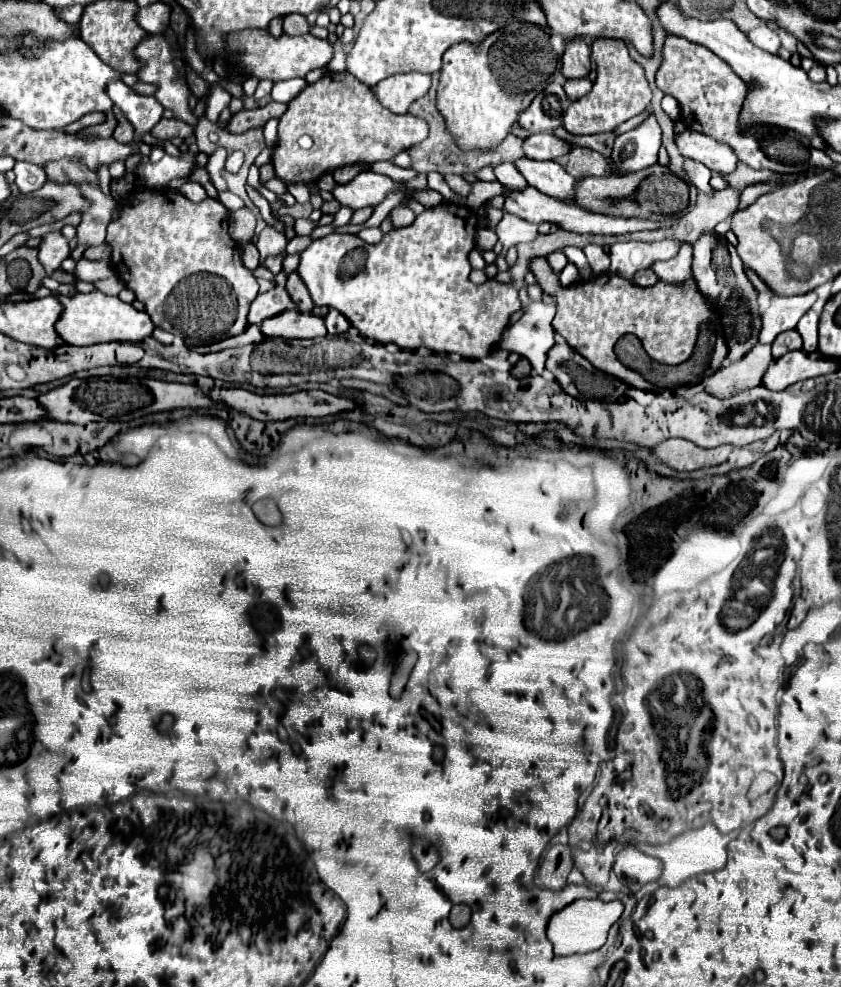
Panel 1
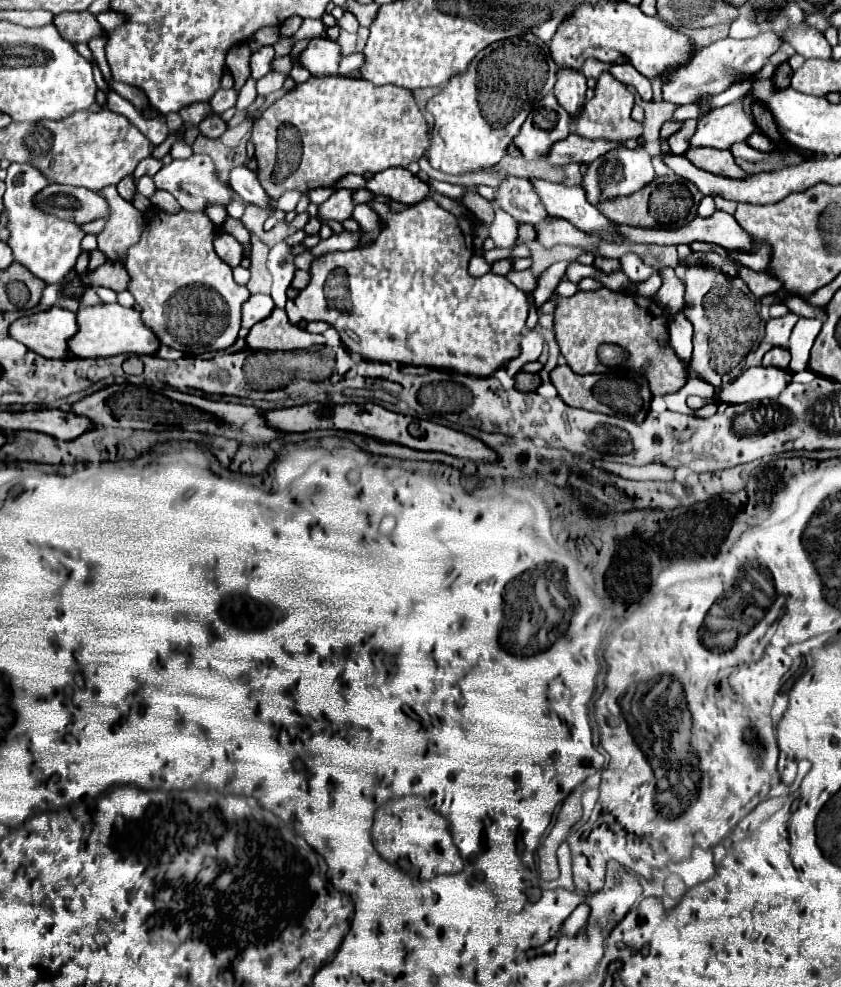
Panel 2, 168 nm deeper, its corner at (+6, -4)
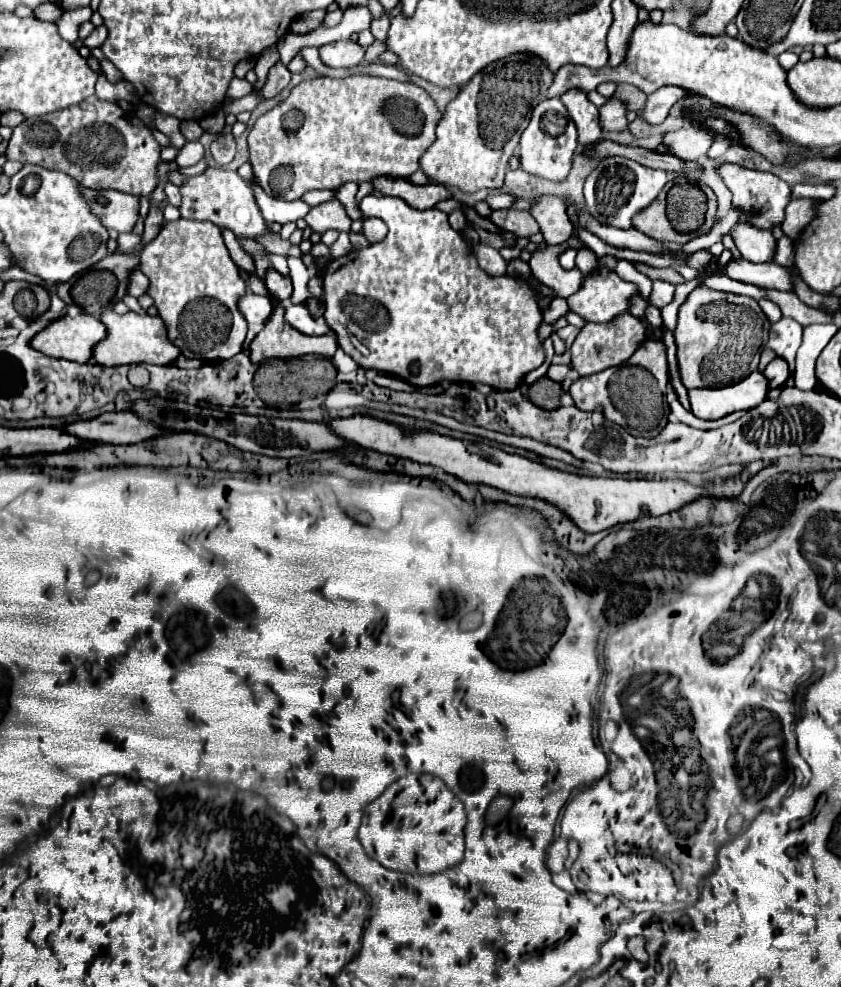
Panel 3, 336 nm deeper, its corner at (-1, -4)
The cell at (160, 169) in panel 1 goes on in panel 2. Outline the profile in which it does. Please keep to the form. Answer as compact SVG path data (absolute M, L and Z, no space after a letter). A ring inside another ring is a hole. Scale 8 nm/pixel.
M191 155L189 159L171 161L155 175L155 183L157 183L157 189L167 189L181 203L185 211L205 211L209 205L227 207L235 199L233 189L219 179L219 173L209 155Z

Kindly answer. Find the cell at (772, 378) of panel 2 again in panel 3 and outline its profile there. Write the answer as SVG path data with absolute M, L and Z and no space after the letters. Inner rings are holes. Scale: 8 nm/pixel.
M754 371L746 379L718 389L690 389L692 413L700 419L718 419L734 411L758 407L768 397L768 379Z

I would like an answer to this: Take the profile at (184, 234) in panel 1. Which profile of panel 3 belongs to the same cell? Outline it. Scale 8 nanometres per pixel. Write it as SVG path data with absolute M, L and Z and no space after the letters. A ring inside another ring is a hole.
M182 217L164 223L158 237L144 247L140 271L150 279L146 295L154 299L158 315L166 323L168 339L182 355L222 361L242 351L248 323L238 309L238 301L246 293L246 283L224 245L218 225Z

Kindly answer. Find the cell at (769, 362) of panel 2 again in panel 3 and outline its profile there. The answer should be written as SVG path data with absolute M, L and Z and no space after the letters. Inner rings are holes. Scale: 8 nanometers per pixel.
M774 357L768 367L764 369L766 373L766 379L770 381L770 387L780 387L786 383L786 379L790 377L790 369L788 369L788 363L782 359L782 357Z

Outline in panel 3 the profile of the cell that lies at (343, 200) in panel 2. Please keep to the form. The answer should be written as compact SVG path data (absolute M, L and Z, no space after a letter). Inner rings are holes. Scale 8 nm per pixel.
M330 199L326 203L312 207L312 211L304 219L308 227L312 227L312 231L318 233L324 233L328 229L350 231L350 223L352 223L352 219L346 213L346 207L338 199Z

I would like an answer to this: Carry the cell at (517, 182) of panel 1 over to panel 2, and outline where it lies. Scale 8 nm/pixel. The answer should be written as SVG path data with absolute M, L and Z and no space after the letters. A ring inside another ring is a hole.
M507 177L499 185L495 205L505 209L517 221L531 223L531 225L547 217L547 211L543 209L539 195L535 195L535 187L531 185L531 181L519 177Z

